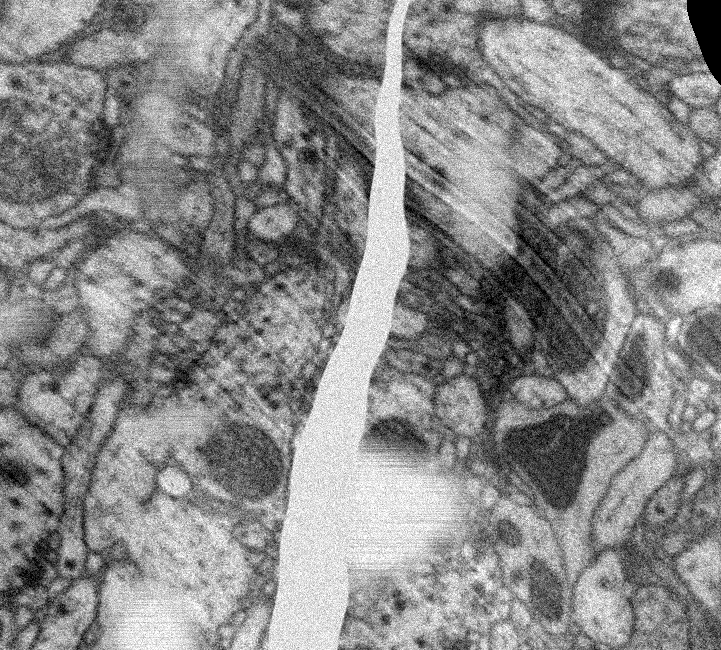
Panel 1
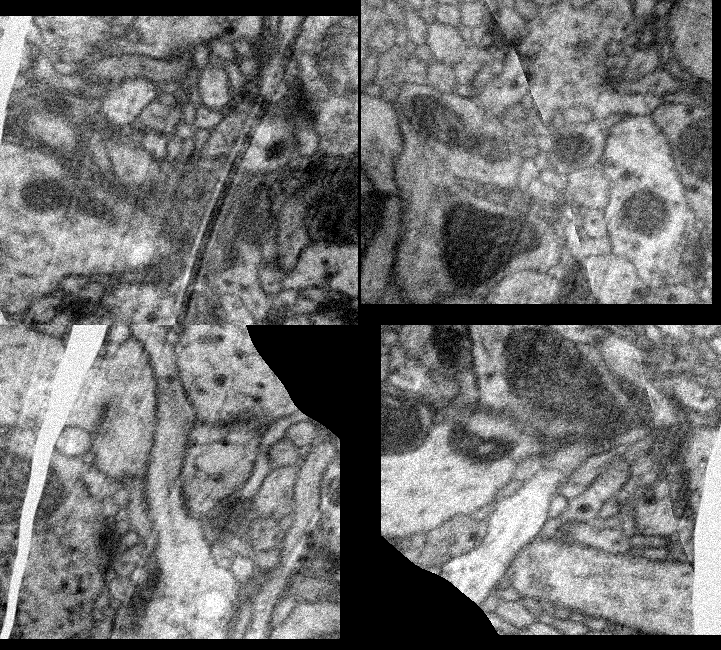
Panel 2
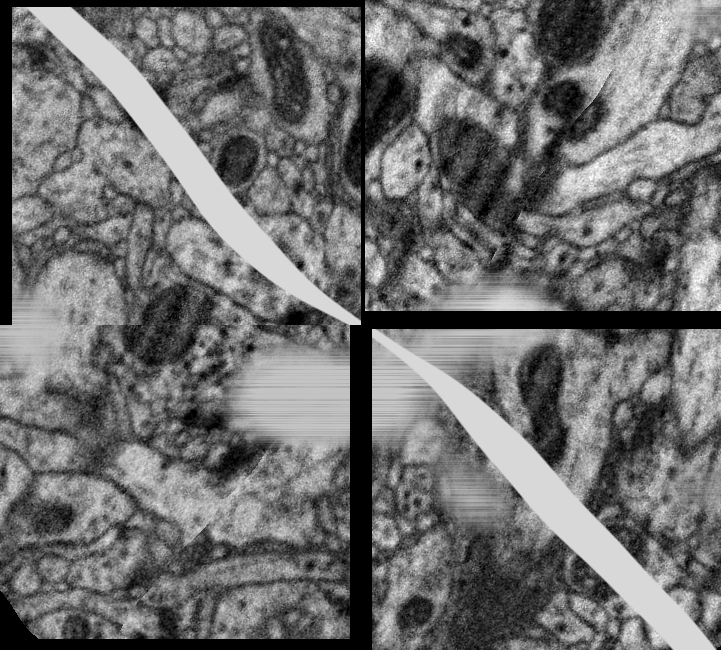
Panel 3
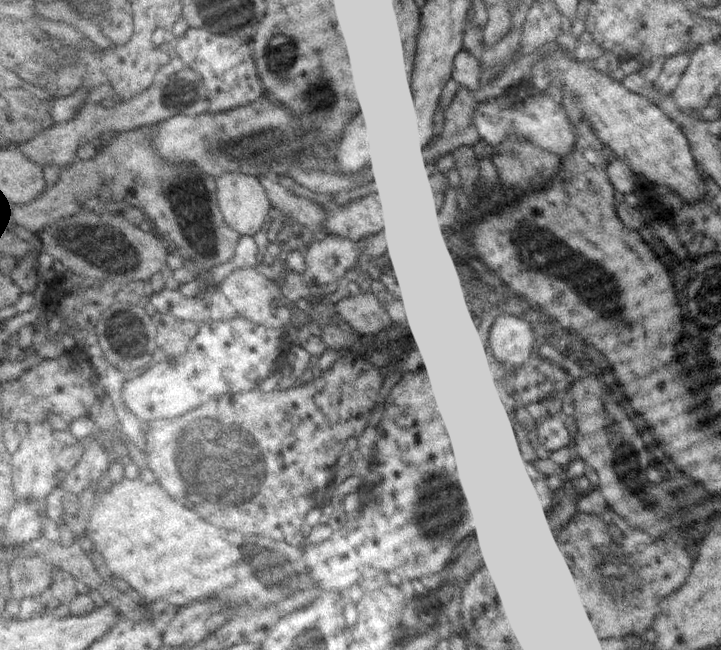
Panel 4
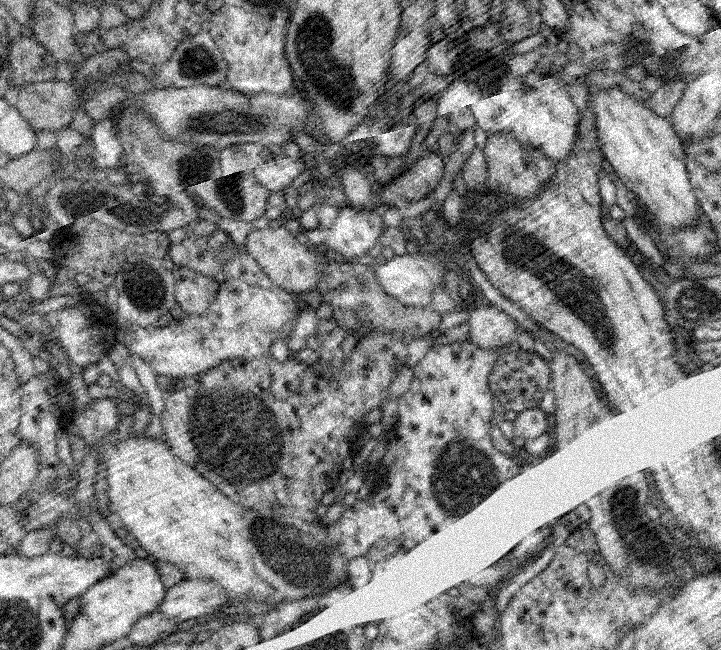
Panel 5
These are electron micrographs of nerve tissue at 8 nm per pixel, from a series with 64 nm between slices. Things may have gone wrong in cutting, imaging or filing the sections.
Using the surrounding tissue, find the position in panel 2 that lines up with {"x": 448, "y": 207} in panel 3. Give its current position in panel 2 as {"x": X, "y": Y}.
{"x": 589, "y": 352}

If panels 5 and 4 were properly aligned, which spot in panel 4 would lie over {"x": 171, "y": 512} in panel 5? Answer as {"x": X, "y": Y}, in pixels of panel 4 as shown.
{"x": 161, "y": 552}

